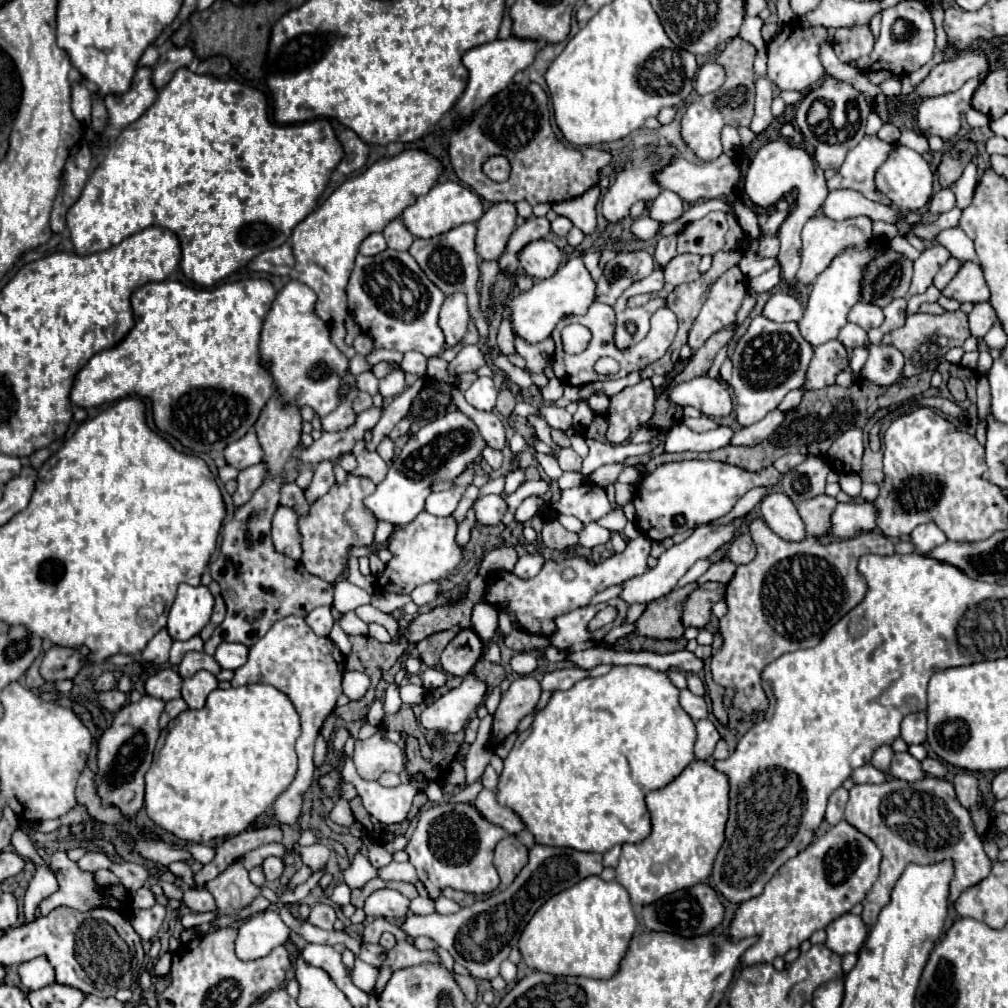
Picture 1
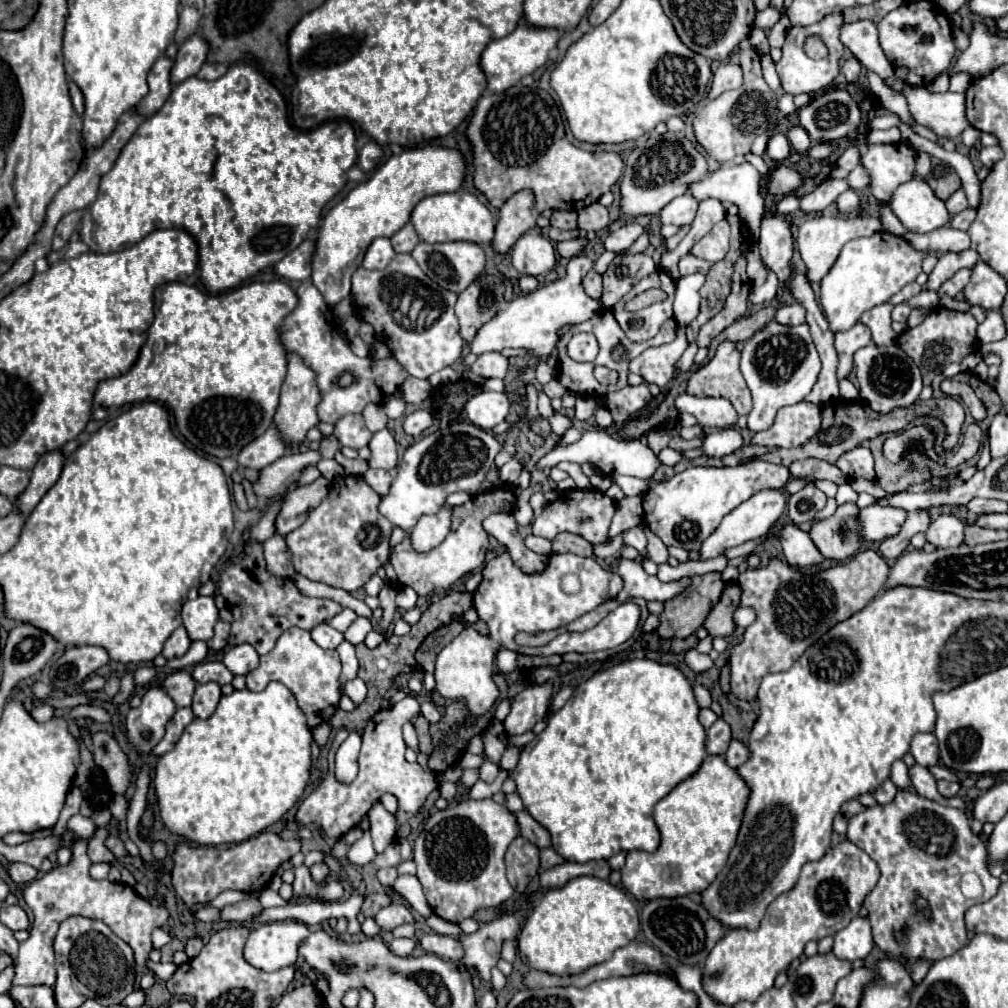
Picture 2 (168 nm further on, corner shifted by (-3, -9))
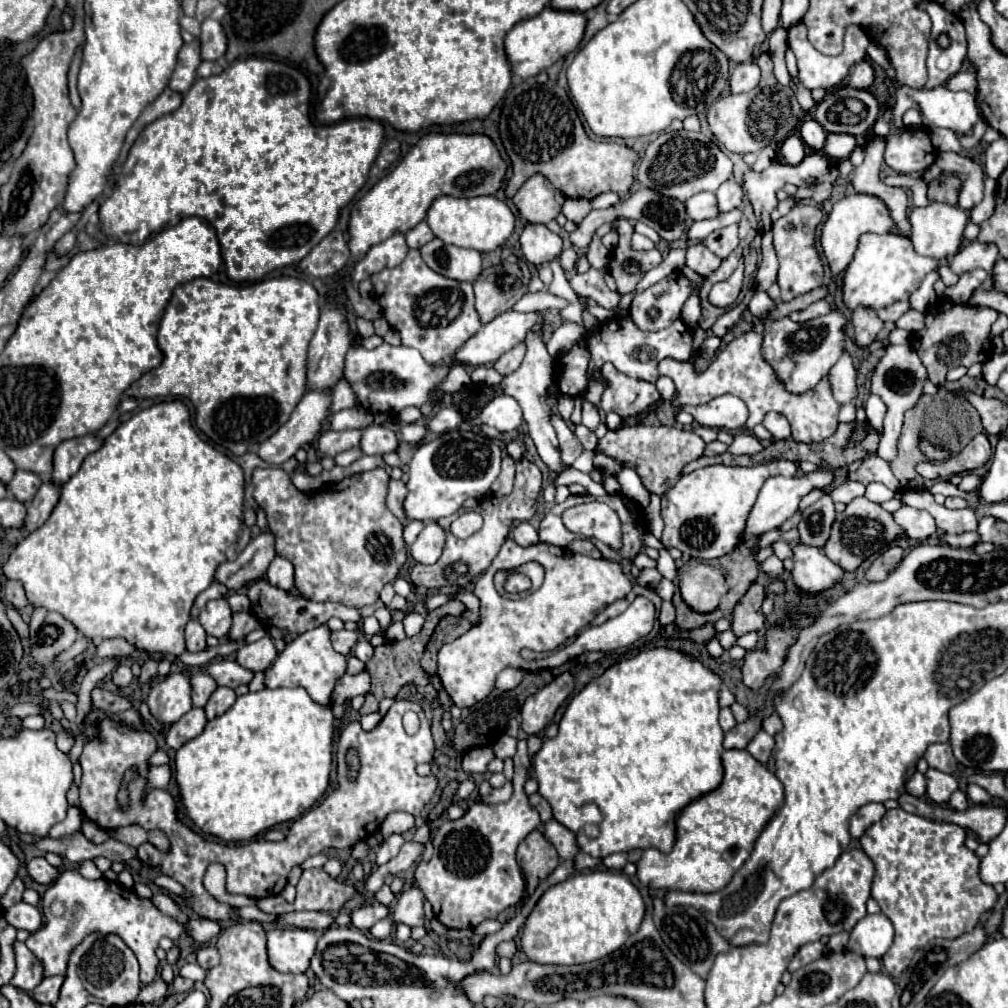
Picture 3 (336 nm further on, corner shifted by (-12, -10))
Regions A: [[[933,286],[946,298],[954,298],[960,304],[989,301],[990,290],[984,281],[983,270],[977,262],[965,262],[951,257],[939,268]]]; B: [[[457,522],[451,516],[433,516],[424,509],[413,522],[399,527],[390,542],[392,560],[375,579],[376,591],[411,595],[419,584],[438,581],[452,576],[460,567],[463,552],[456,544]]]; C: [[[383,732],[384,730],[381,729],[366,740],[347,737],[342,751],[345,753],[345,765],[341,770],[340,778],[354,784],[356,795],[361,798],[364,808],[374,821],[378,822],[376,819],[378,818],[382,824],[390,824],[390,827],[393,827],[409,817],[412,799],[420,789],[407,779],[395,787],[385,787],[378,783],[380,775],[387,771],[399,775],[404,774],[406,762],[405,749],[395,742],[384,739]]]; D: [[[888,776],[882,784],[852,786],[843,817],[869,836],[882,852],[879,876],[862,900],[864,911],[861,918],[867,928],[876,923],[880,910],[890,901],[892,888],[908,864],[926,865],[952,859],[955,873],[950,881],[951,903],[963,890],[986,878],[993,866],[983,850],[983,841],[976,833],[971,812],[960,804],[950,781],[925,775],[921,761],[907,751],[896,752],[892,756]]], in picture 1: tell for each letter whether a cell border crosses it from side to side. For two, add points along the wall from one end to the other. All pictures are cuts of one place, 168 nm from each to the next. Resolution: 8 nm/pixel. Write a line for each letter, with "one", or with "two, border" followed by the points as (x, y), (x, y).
A: two, border (961, 263), (947, 284), (940, 290)
B: one
C: two, border (356, 738), (353, 750), (350, 753), (354, 769), (362, 779), (377, 781)
D: two, border (925, 775), (914, 781), (889, 777)

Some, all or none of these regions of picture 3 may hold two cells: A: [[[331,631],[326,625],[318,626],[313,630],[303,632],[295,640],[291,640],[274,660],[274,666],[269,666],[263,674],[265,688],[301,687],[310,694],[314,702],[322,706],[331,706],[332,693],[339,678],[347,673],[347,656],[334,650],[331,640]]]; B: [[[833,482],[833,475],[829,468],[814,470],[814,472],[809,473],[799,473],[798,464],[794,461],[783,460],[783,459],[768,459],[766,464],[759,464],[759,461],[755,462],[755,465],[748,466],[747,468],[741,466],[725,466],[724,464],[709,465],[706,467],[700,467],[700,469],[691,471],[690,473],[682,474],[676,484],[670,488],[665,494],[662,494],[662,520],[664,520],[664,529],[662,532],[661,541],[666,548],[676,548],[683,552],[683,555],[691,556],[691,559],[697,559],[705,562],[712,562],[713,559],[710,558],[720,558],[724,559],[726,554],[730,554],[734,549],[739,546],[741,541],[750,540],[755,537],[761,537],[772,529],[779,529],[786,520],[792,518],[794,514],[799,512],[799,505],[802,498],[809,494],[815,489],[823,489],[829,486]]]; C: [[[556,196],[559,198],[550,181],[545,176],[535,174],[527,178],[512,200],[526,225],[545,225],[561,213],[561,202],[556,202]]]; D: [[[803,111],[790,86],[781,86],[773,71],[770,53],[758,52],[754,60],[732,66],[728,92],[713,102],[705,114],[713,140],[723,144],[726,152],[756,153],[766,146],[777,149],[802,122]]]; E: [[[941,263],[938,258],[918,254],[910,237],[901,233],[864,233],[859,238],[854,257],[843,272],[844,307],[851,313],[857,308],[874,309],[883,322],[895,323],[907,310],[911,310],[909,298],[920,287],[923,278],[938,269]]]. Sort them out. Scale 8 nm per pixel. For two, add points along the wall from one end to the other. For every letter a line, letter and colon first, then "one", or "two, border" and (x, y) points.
A: one
B: two, border (799, 473), (793, 476), (771, 475), (763, 483), (747, 513), (740, 535), (741, 540)
C: one
D: two, border (754, 60), (760, 70), (757, 84), (748, 92), (728, 92)
E: two, border (908, 300), (894, 301), (876, 310)

